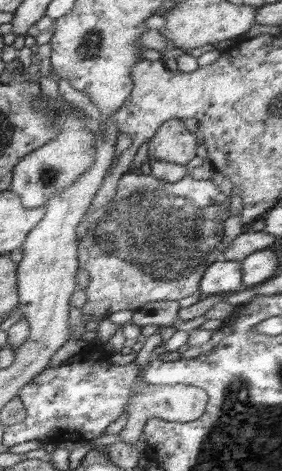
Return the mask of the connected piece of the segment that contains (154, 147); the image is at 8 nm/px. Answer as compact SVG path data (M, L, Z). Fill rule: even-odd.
M171 119L148 142L148 157L170 163L188 165L188 160L196 156L196 136L184 128L182 119Z

